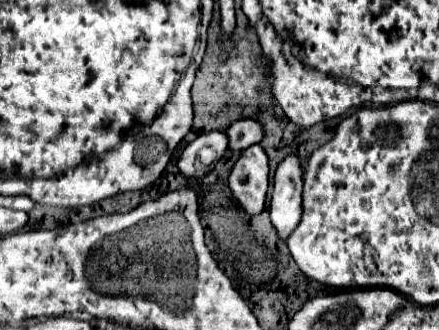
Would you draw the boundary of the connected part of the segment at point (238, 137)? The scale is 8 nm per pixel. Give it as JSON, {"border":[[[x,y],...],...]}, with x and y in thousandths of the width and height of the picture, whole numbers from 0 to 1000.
{"border":[[[549,361],[535,367],[517,397],[522,421],[522,452],[526,458],[554,458],[599,421],[599,385],[581,361]]]}

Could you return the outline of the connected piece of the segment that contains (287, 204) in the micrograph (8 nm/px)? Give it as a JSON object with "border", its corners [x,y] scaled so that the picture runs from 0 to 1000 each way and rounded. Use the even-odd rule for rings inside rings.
{"border":[[[672,470],[654,476],[626,524],[626,573],[617,597],[617,676],[631,694],[631,718],[649,730],[686,664],[686,500]]]}

